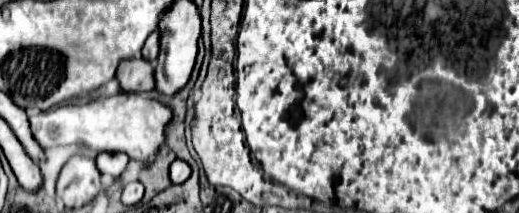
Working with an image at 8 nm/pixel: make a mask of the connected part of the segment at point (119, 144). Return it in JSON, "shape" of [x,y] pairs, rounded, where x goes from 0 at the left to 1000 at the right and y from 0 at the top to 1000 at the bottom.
{"shape":[[[227,437],[227,446],[204,455],[197,474],[173,474],[170,493],[158,493],[158,502],[154,493],[112,502],[104,521],[92,521],[92,549],[81,549],[81,577],[62,568],[62,596],[66,596],[69,662],[92,671],[92,700],[116,690],[116,681],[139,681],[139,671],[154,662],[185,718],[193,718],[193,709],[235,709],[250,746],[285,756],[308,709],[312,671],[320,662],[320,596],[328,587],[328,568],[331,568],[331,512],[324,493],[316,493],[301,465],[285,465],[274,437]]]}

